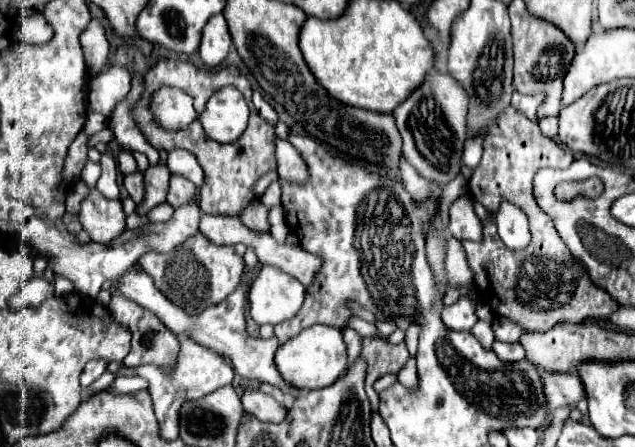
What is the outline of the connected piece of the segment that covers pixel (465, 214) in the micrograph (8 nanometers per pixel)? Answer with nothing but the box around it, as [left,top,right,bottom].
[449,195,481,241]

